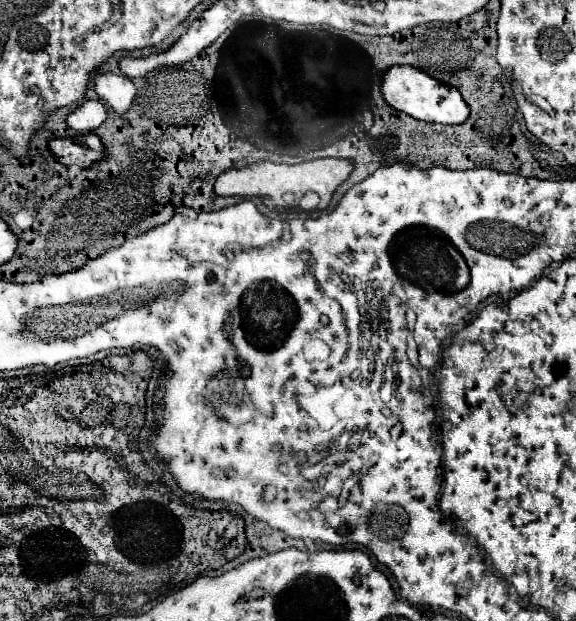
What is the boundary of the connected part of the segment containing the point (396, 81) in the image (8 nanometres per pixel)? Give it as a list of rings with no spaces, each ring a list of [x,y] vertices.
[[[392,66],[384,74],[382,94],[392,108],[406,112],[408,116],[412,116],[416,120],[436,122],[436,124],[464,124],[470,116],[470,108],[466,106],[458,88],[438,82],[436,78],[424,74],[422,70],[418,70],[414,66]]]

